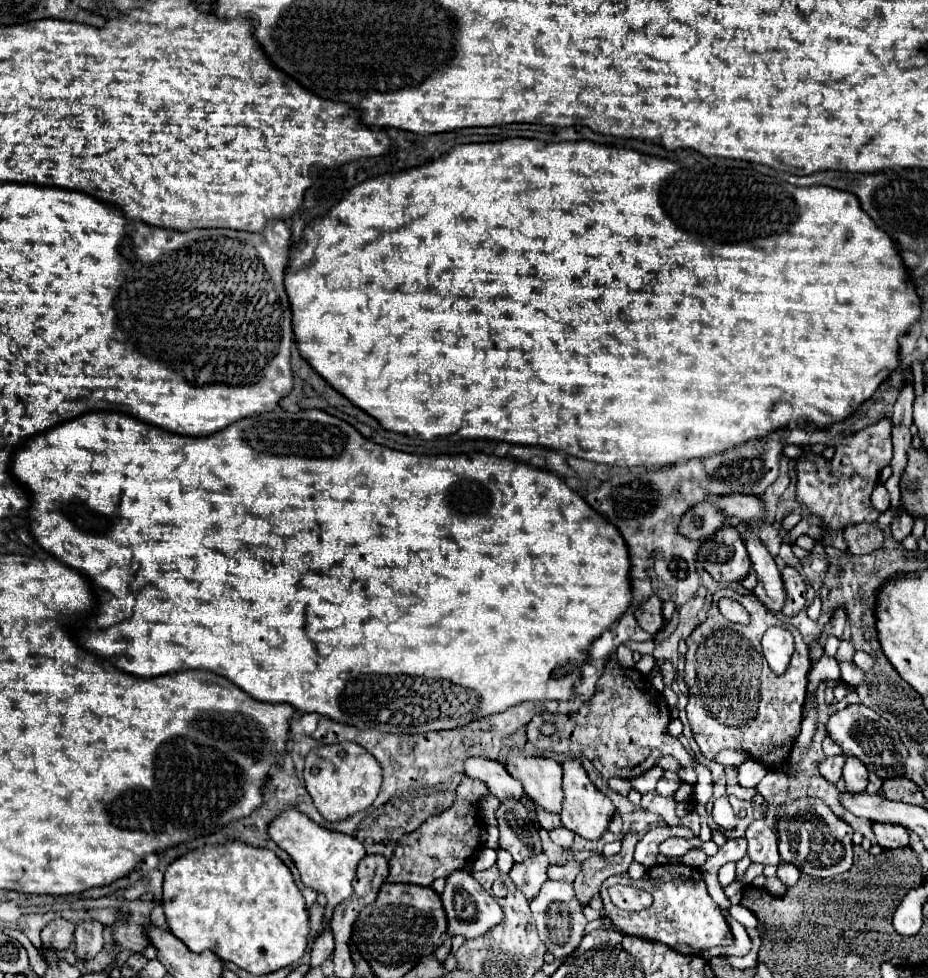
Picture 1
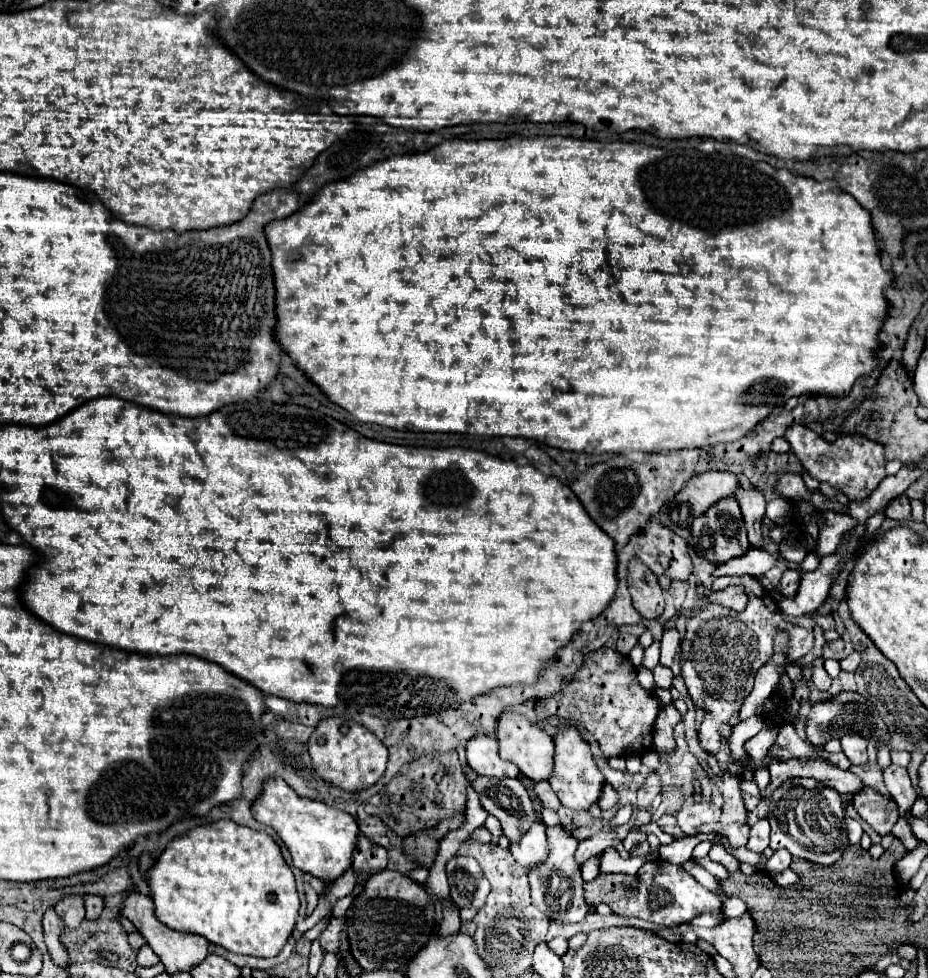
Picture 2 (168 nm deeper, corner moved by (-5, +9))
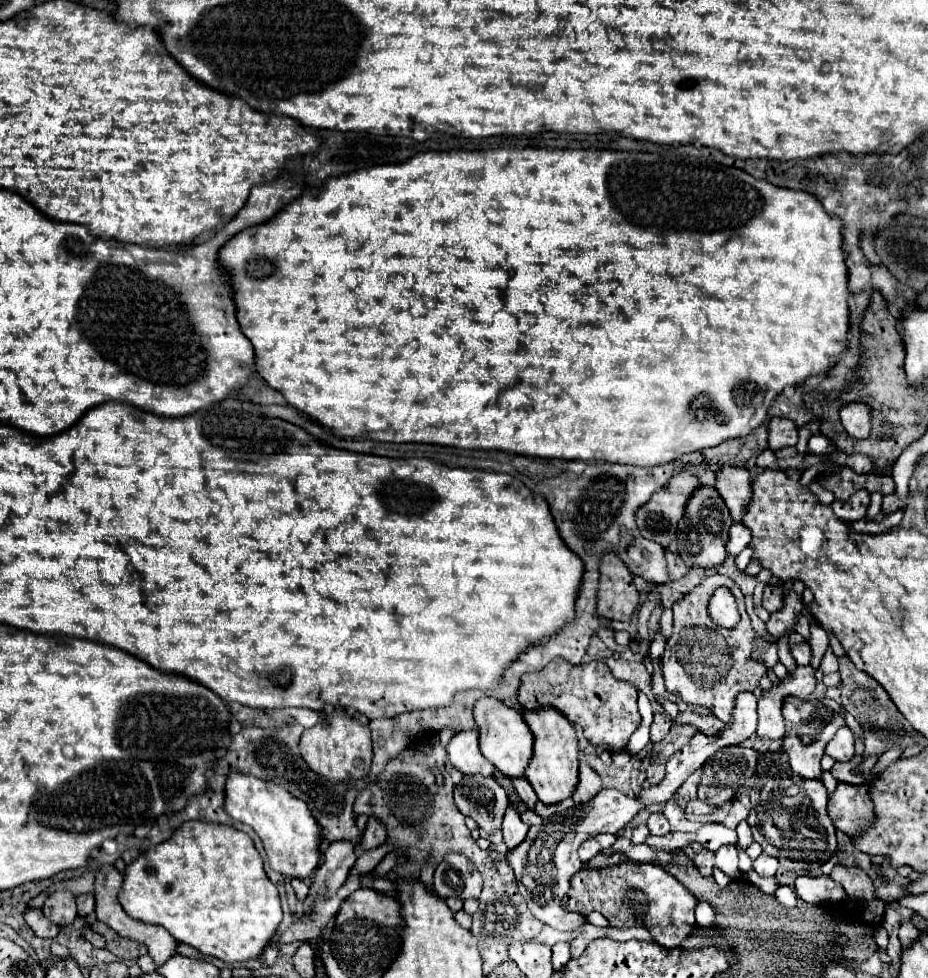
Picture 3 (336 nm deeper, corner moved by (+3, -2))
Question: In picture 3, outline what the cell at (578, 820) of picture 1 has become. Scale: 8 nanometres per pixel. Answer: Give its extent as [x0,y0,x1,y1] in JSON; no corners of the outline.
[523,707,579,805]

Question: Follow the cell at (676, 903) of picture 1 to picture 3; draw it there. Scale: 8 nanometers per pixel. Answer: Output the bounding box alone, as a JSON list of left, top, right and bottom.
[561,861,697,947]

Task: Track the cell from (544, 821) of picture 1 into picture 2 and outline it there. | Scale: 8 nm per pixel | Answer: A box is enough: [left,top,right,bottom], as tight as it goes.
[535,782,561,810]

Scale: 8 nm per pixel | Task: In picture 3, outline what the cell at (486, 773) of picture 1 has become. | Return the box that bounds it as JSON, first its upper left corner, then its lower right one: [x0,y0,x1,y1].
[447,729,495,777]

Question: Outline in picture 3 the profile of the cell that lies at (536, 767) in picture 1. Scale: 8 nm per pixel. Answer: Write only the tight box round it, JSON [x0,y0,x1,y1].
[473,697,533,777]

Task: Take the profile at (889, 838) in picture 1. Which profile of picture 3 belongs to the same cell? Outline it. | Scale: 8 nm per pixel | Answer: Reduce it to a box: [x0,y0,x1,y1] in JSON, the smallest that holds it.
[829,783,875,835]

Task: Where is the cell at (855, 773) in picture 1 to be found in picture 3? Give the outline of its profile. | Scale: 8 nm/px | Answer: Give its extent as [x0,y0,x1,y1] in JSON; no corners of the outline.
[825,727,855,761]

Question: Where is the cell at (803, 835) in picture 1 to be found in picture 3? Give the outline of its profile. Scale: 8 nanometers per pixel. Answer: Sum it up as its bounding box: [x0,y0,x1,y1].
[747,751,837,869]

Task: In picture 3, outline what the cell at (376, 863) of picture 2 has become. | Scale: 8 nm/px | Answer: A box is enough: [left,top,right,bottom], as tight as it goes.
[361,817,387,851]

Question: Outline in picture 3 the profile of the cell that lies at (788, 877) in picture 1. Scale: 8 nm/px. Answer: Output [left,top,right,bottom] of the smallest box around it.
[753,853,779,877]

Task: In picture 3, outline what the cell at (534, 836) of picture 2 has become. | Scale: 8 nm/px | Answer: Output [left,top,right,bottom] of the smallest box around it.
[501,805,529,849]

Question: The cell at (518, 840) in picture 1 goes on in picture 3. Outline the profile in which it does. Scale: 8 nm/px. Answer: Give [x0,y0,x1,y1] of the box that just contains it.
[453,777,509,835]

